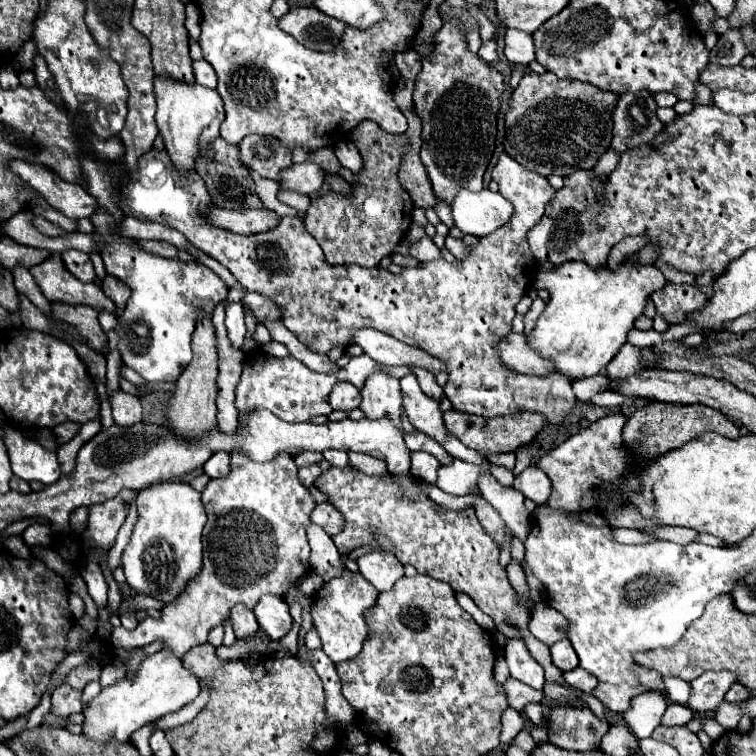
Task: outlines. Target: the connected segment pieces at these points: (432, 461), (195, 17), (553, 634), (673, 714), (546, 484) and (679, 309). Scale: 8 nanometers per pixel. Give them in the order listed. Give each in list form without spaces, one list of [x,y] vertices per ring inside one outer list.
[[[411,452],[411,474],[417,476],[419,480],[425,482],[435,482],[437,480],[437,468],[439,460],[427,452]]]
[[[189,2],[189,4],[187,4],[187,20],[185,20],[185,26],[187,26],[189,36],[191,36],[193,40],[199,38],[199,22],[201,22],[201,12],[199,12],[199,8],[197,8],[197,4]]]
[[[537,602],[533,606],[529,632],[537,640],[551,646],[551,644],[559,642],[561,638],[565,638],[565,628],[567,628],[565,618],[557,610],[553,610],[547,602]]]
[[[671,702],[665,710],[665,714],[663,714],[661,724],[665,724],[665,726],[685,726],[691,718],[693,718],[693,712],[687,706]]]
[[[529,466],[515,476],[513,488],[523,492],[523,496],[533,500],[535,504],[545,504],[551,494],[551,480],[545,476],[545,472],[537,470],[535,466]]]
[[[665,284],[661,290],[651,294],[655,302],[657,314],[665,318],[669,324],[679,324],[685,320],[687,314],[705,306],[707,298],[697,286],[687,284]]]

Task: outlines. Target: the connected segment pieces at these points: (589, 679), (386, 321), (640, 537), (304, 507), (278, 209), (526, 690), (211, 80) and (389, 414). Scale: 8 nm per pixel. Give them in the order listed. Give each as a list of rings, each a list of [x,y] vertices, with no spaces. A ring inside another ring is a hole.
[[[577,666],[575,670],[565,672],[565,674],[563,674],[563,678],[565,678],[565,682],[567,682],[569,686],[579,688],[579,690],[583,690],[583,692],[591,692],[591,690],[597,686],[597,682],[599,682],[593,674],[585,672],[581,666]]]
[[[149,150],[139,158],[139,166],[131,174],[129,184],[125,184],[119,192],[119,196],[123,196],[123,200],[119,200],[119,208],[127,216],[159,222],[183,232],[195,248],[221,262],[247,292],[259,292],[269,296],[281,308],[281,322],[293,334],[297,334],[297,338],[305,346],[313,348],[313,352],[327,354],[335,346],[349,348],[353,344],[353,332],[357,328],[373,328],[443,360],[449,370],[449,388],[445,388],[445,394],[455,410],[477,414],[483,418],[507,416],[517,412],[537,412],[549,424],[559,424],[575,406],[571,382],[561,374],[549,374],[545,378],[539,378],[511,372],[509,368],[505,368],[505,364],[501,364],[501,358],[497,356],[497,340],[501,340],[501,336],[509,336],[513,328],[511,322],[515,318],[515,304],[525,296],[527,284],[531,284],[531,276],[535,276],[537,268],[527,244],[527,232],[541,220],[545,206],[555,196],[555,188],[549,184],[547,178],[527,168],[521,168],[521,164],[511,160],[511,156],[507,154],[501,154],[491,176],[499,184],[501,196],[509,198],[509,202],[515,208],[509,224],[501,226],[497,232],[481,238],[479,244],[471,246],[467,258],[461,260],[459,266],[453,266],[445,260],[435,260],[425,262],[421,268],[405,268],[403,274],[391,274],[389,270],[379,266],[331,266],[325,260],[321,246],[309,232],[263,232],[237,236],[233,232],[209,226],[199,214],[201,210],[211,206],[205,182],[201,182],[199,174],[193,174],[191,178],[181,178],[169,162],[165,150]],[[169,174],[175,180],[175,184],[189,196],[169,196]]]
[[[613,528],[613,540],[619,544],[643,544],[655,540],[653,536],[647,536],[639,530],[625,530],[625,528]]]
[[[241,452],[231,454],[231,472],[225,478],[211,480],[201,492],[201,502],[207,512],[207,524],[203,528],[203,566],[197,580],[189,582],[189,588],[163,608],[161,620],[149,616],[141,618],[135,630],[115,628],[111,644],[117,648],[139,648],[155,640],[165,640],[165,648],[173,650],[175,656],[183,656],[197,644],[207,642],[207,632],[223,624],[235,604],[245,604],[249,610],[255,608],[263,594],[283,596],[287,588],[297,584],[309,572],[309,542],[305,536],[311,524],[311,512],[317,506],[311,492],[297,480],[297,466],[289,454],[279,454],[269,462],[253,462]]]
[[[249,169],[249,174],[255,182],[255,191],[267,209],[275,211],[280,217],[297,216],[298,211],[277,199],[279,184],[275,180],[262,178],[255,171]]]
[[[509,678],[505,684],[505,690],[507,690],[507,698],[509,698],[509,706],[515,708],[515,710],[523,710],[525,704],[529,702],[541,702],[543,698],[543,692],[541,690],[533,690],[525,684],[521,684],[519,680],[515,678]]]
[[[205,60],[193,62],[193,76],[195,76],[195,82],[197,82],[197,84],[207,86],[207,88],[217,88],[215,70],[213,70],[213,66],[207,64]]]
[[[375,372],[367,378],[363,390],[361,390],[361,396],[363,396],[363,402],[361,402],[361,412],[365,414],[365,418],[369,420],[379,420],[379,418],[389,418],[397,424],[397,428],[401,428],[401,434],[405,434],[403,430],[403,412],[401,412],[401,388],[399,388],[399,380],[397,378],[389,378],[385,372]]]

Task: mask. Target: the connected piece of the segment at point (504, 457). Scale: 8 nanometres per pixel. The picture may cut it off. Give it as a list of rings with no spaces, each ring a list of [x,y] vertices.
[[[503,452],[501,456],[487,456],[491,460],[491,464],[497,464],[497,466],[505,466],[509,470],[515,468],[515,454],[513,452]]]

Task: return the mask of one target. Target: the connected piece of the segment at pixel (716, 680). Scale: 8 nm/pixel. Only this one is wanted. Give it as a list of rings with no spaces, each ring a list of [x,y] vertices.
[[[705,672],[697,680],[691,680],[691,694],[689,694],[689,708],[693,712],[715,712],[717,706],[723,702],[725,692],[735,682],[735,674],[731,672]]]

